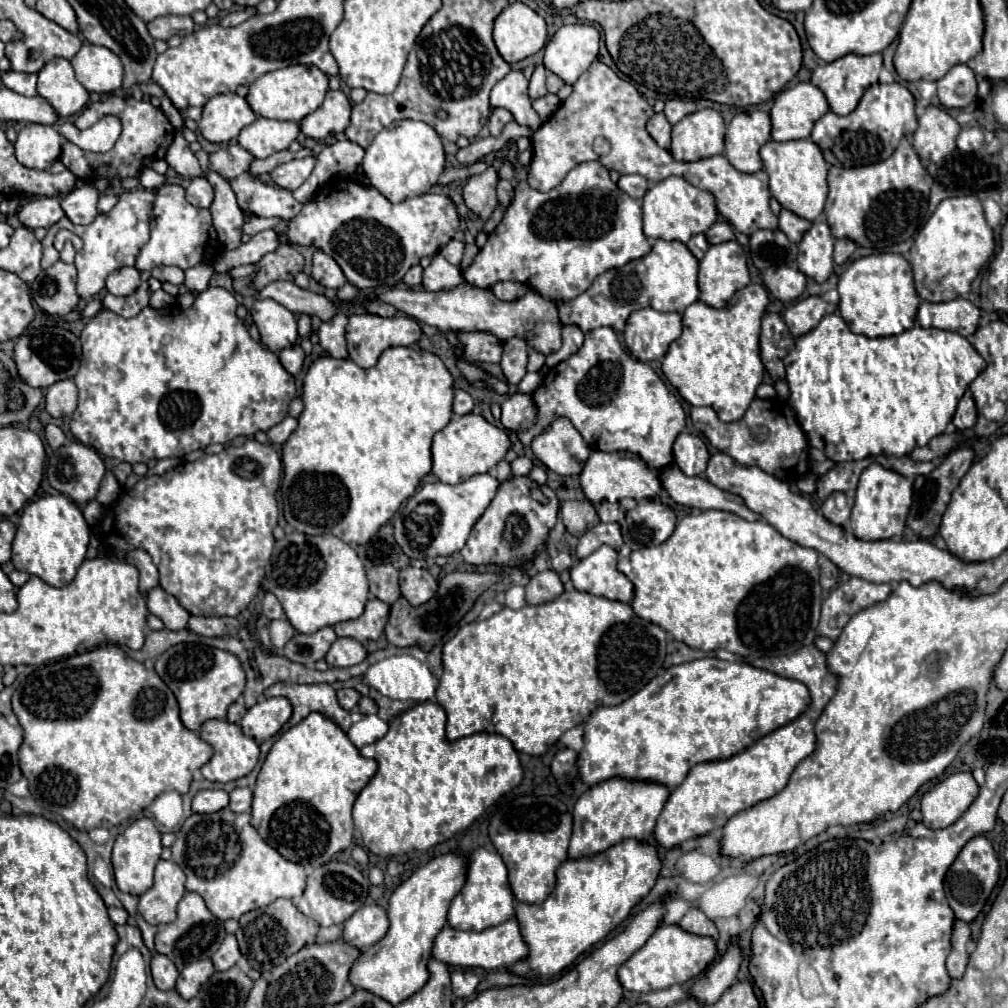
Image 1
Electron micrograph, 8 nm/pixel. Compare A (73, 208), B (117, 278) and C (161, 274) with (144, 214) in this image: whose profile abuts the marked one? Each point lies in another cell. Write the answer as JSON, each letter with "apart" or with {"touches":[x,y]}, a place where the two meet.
{"A":{"touches":[80,224]},"B":{"touches":[113,271]},"C":"apart"}

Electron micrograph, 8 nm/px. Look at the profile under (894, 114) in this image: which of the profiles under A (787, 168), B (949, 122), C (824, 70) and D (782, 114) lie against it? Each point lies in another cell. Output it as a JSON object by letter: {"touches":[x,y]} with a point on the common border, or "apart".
{"A":{"touches":[820,150]},"B":{"touches":[917,125]},"C":{"touches":[862,96]},"D":{"touches":[816,121]}}

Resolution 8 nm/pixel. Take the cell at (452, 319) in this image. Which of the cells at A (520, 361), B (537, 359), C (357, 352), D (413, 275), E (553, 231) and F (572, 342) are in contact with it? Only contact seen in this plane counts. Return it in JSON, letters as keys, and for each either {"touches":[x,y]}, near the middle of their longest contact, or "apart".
{"A":{"touches":[520,337]},"B":{"touches":[538,351]},"C":{"touches":[412,317]},"D":{"touches":[411,287]},"E":{"touches":[540,294]},"F":{"touches":[561,342]}}

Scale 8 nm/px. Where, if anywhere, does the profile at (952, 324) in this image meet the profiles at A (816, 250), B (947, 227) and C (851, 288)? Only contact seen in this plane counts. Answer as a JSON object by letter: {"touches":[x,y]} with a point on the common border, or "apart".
{"A":"apart","B":{"touches":[944,300]},"C":{"touches":[916,312]}}

